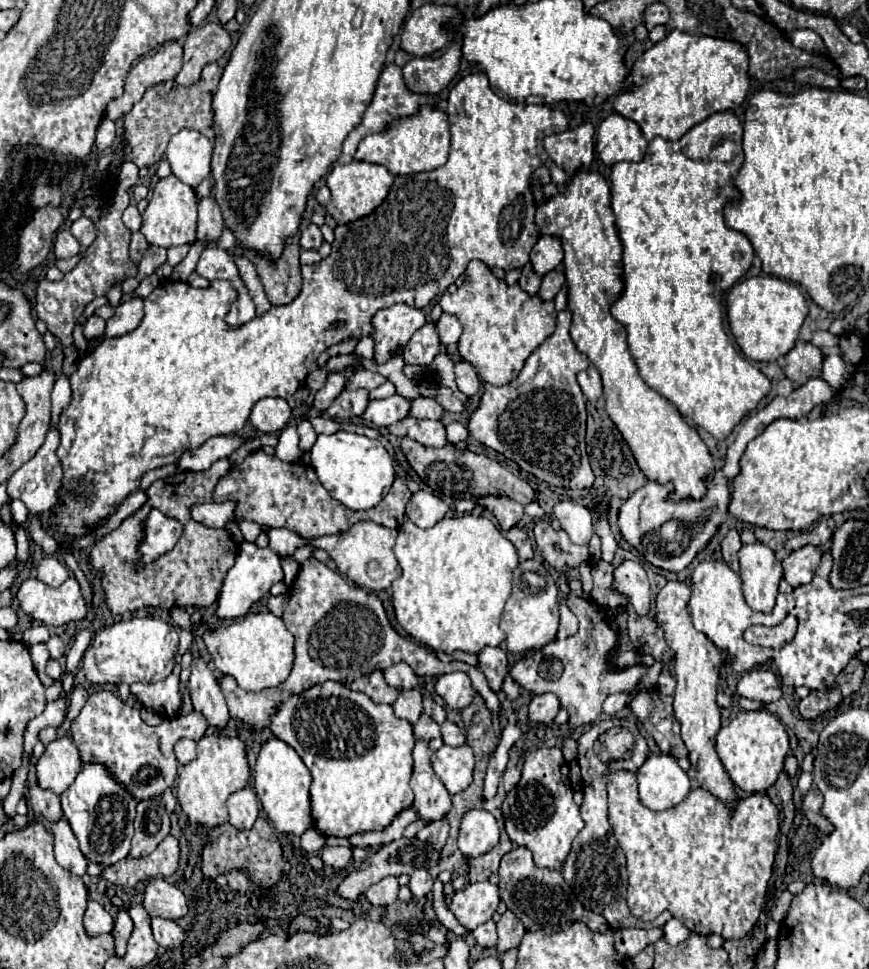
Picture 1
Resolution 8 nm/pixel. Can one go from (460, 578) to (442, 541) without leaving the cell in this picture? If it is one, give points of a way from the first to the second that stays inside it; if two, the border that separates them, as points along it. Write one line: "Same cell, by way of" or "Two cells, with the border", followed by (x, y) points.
Same cell, by way of (452, 556)

